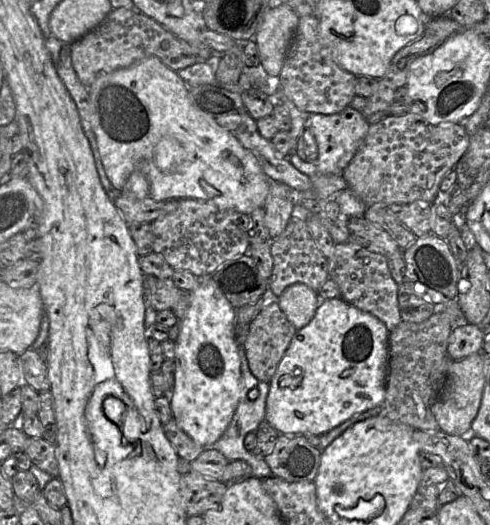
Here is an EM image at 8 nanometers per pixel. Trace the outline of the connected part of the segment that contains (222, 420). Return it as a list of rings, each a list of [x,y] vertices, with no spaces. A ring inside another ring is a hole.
[[[211,276],[199,278],[199,286],[190,293],[191,303],[185,317],[182,320],[179,320],[180,332],[177,340],[175,341],[175,358],[173,359],[175,362],[175,382],[170,393],[170,406],[177,426],[190,436],[197,444],[203,448],[210,448],[227,429],[233,418],[240,396],[240,358],[238,353],[239,343],[237,341],[236,309],[232,307]]]

